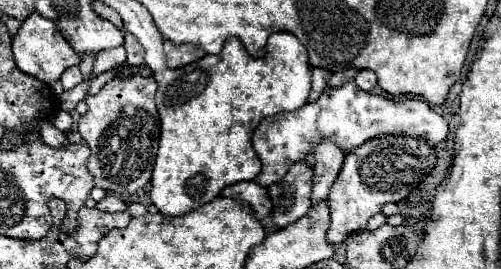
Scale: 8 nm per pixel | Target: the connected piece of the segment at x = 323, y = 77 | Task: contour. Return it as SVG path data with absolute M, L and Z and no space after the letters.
M312 68L312 90L310 90L308 102L314 102L320 96L320 92L328 86L330 76L332 74L328 70L324 70L324 68Z

